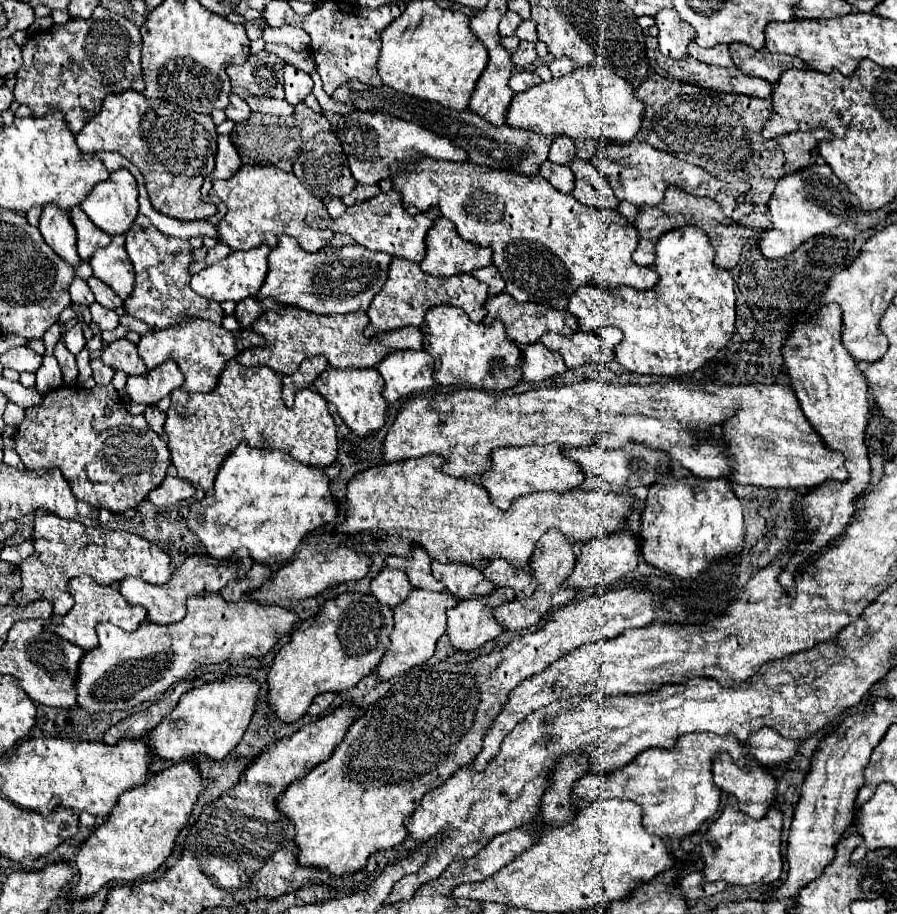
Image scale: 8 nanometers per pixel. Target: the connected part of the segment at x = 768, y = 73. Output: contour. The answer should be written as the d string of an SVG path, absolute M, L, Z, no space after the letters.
M741 43L729 45L729 53L733 57L733 63L743 73L767 79L771 85L777 83L777 79L781 77L781 71L805 69L805 63L801 63L801 59L797 59L797 57L777 55L767 49L757 51L757 49L751 49L749 45L741 45Z

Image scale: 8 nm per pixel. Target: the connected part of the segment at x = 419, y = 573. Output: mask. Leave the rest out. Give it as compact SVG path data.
M413 547L413 557L397 557L397 555L389 555L385 559L385 567L389 569L401 569L411 587L415 589L427 589L427 591L445 591L445 585L439 583L437 579L433 579L431 575L431 557L425 555L425 551L421 547Z

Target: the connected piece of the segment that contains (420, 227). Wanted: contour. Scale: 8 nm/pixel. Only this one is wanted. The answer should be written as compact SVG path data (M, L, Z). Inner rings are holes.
M393 189L389 193L377 195L375 199L347 207L347 211L337 219L331 219L331 217L321 219L321 217L313 215L313 217L309 217L307 225L319 227L319 229L331 229L333 233L347 233L359 245L367 247L369 251L383 251L391 257L401 257L401 259L409 259L409 261L419 263L425 255L425 235L437 217L441 217L441 211L437 211L437 209L431 209L427 213L419 213L419 215L411 217L403 209L399 191Z

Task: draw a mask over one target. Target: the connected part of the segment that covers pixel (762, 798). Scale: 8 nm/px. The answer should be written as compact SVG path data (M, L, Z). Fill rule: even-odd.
M717 753L713 759L713 779L721 791L735 795L739 801L739 809L753 819L761 819L769 811L769 807L775 805L777 781L759 763L755 763L753 757L747 757L747 767L739 767L737 763L733 763L729 753Z

